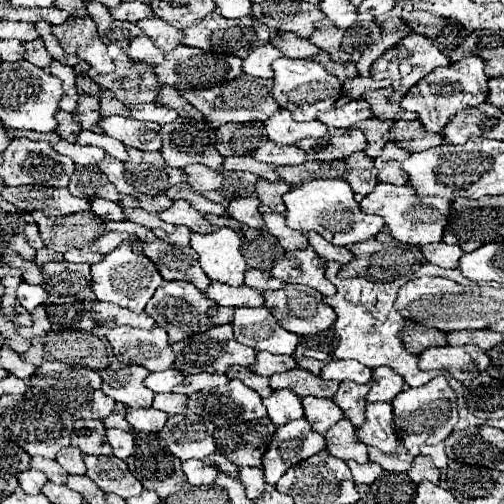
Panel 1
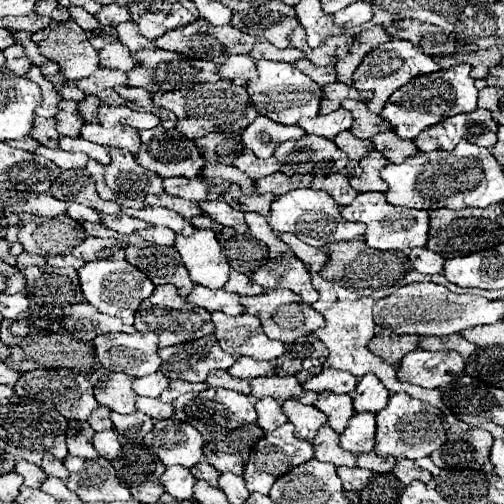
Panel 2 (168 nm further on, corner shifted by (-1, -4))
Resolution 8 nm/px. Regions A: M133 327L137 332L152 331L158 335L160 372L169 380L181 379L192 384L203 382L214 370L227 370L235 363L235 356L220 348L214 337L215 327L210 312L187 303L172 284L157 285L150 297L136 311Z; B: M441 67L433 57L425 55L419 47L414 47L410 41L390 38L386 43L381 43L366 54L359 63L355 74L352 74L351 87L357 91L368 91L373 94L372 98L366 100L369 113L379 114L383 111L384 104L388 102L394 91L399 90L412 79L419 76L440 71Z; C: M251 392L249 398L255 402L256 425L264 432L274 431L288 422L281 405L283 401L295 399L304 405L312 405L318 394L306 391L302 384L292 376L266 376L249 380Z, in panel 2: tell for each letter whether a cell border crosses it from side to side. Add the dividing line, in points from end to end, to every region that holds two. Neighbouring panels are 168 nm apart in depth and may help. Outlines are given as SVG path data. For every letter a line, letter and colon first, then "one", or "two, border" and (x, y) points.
A: two, border (213, 334), (186, 341), (159, 348)
B: one
C: two, border (254, 401), (264, 396), (271, 396), (282, 401)

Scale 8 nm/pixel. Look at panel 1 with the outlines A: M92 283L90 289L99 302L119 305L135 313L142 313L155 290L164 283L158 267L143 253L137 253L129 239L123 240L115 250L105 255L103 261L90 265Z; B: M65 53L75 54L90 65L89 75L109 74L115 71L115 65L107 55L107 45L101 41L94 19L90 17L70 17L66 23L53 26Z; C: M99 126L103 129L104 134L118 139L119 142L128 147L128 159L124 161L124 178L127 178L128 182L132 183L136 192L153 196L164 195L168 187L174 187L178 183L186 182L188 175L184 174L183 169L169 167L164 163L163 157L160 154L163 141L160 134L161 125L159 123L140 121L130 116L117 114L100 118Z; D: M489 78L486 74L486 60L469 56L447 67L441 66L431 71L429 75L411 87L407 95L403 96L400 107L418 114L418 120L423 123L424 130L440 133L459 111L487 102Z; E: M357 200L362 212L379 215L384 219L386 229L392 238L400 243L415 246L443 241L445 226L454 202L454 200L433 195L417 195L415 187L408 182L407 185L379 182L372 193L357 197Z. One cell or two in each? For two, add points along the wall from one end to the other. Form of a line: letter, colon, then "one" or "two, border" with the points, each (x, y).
A: one
B: one
C: two, border (128, 148), (135, 147), (142, 150), (159, 151)
D: one
E: one

